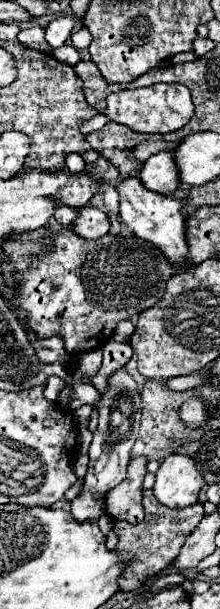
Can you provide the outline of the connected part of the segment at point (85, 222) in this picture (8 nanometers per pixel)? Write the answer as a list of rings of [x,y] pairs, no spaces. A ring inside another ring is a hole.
[[[87,205],[79,211],[79,217],[75,219],[73,227],[75,233],[83,239],[99,239],[109,231],[109,217],[101,209]]]

